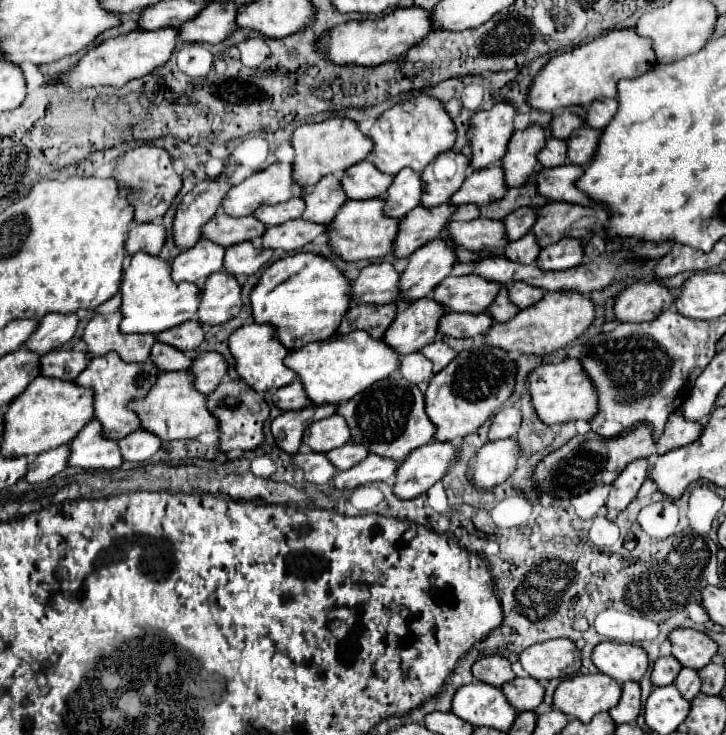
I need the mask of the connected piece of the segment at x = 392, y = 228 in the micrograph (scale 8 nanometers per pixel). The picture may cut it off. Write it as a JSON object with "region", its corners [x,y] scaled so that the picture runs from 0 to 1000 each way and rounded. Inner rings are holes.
{"region":[[[512,269],[504,275],[477,275],[471,286],[463,291],[463,297],[452,305],[455,313],[455,335],[466,348],[471,348],[479,356],[493,356],[493,354],[515,354],[515,351],[529,351],[532,346],[540,343],[543,324],[548,318],[551,299],[537,297],[526,286],[529,269]]]}

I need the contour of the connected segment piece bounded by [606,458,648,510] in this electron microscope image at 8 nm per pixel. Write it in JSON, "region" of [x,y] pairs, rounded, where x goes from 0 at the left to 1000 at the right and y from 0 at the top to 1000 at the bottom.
{"region":[[[893,626],[868,629],[854,648],[843,656],[840,675],[835,680],[837,694],[860,694],[879,672],[884,656],[893,650]]]}

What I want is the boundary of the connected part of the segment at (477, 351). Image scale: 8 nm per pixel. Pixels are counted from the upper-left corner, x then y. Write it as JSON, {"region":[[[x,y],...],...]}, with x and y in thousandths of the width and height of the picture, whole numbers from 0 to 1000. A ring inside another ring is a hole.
{"region":[[[653,468],[606,503],[587,531],[587,563],[601,577],[601,599],[634,599],[656,588],[708,533],[711,493],[683,471]]]}

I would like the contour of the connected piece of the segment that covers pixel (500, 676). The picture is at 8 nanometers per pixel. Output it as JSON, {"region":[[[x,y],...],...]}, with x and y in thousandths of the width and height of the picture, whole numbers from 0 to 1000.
{"region":[[[669,893],[669,895],[661,895],[650,906],[650,917],[658,925],[664,925],[667,931],[675,931],[675,933],[691,933],[691,931],[702,928],[711,920],[705,914],[702,901],[697,895],[691,895],[691,893]]]}

